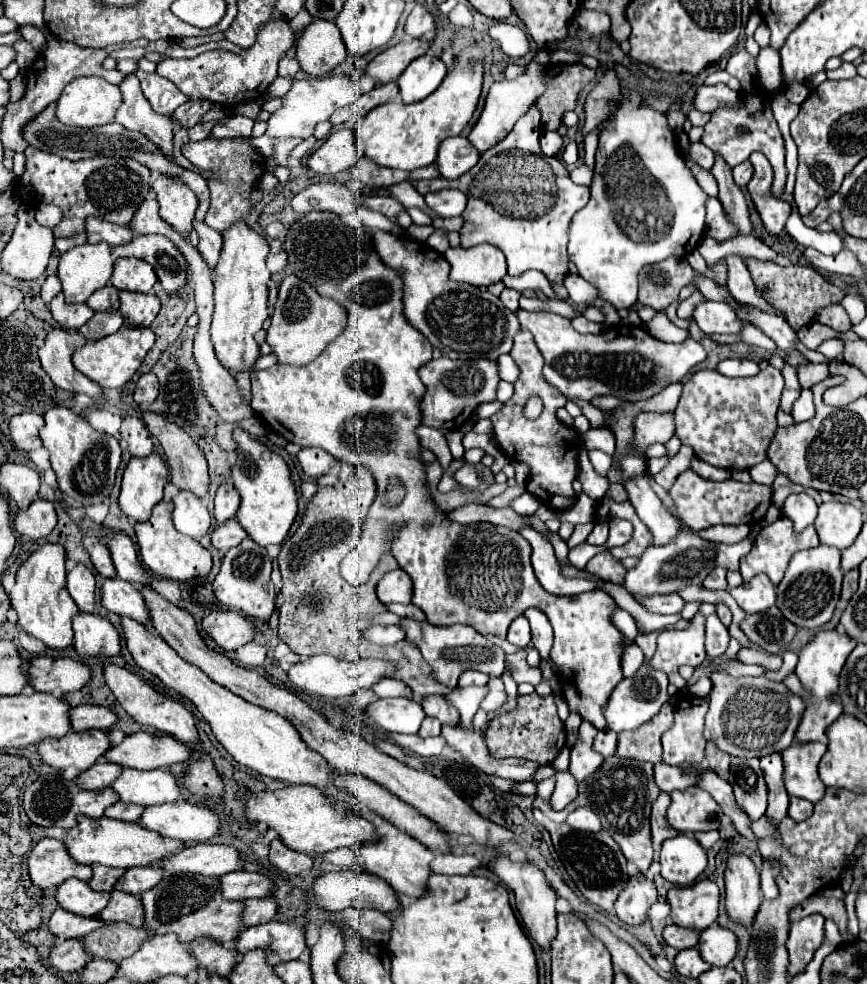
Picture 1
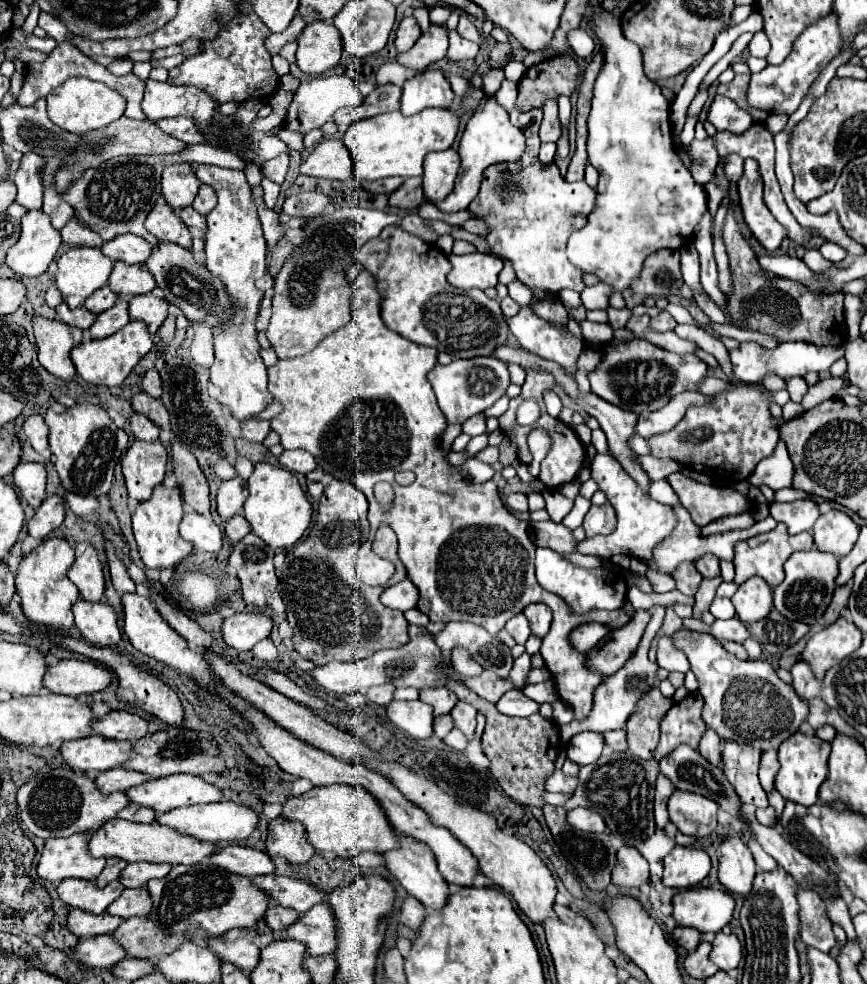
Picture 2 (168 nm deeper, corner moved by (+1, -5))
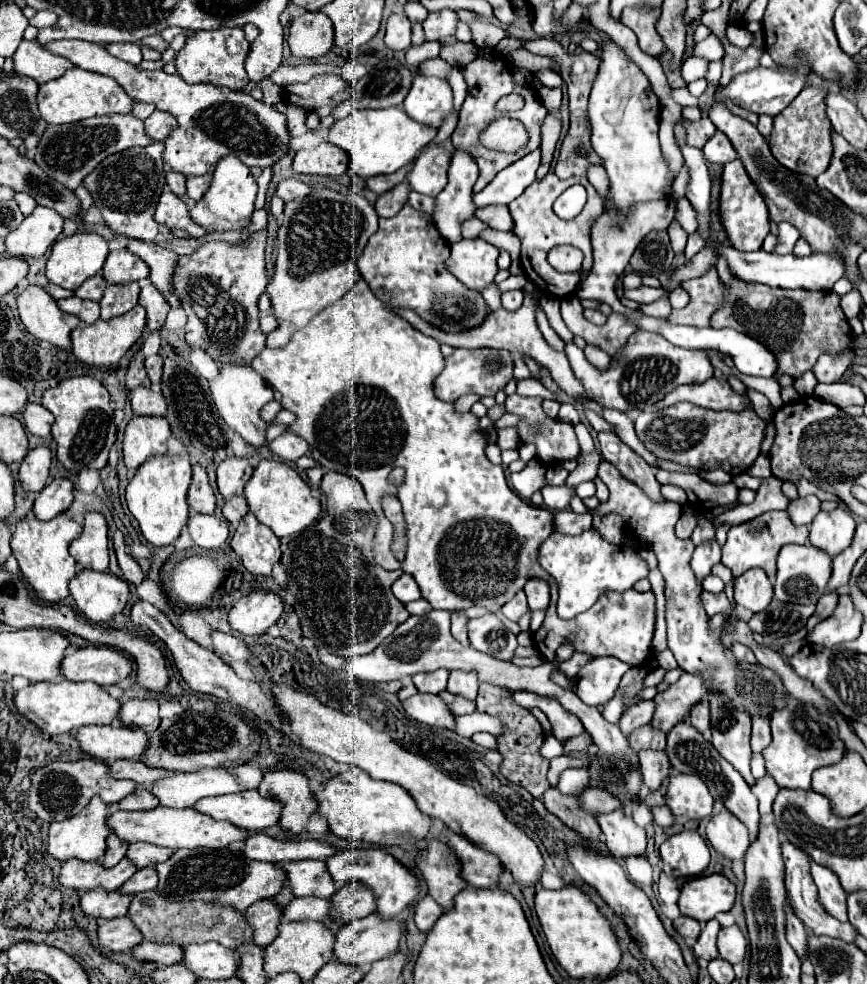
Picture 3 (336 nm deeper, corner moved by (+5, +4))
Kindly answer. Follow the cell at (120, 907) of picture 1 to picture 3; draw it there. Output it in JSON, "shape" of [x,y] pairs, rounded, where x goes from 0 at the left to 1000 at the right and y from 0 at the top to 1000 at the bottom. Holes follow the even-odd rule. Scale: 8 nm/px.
{"shape":[[[176,881],[163,883],[158,885],[146,897],[140,899],[140,908],[142,910],[156,910],[156,908],[165,908],[165,905],[176,905],[181,901],[181,885]]]}

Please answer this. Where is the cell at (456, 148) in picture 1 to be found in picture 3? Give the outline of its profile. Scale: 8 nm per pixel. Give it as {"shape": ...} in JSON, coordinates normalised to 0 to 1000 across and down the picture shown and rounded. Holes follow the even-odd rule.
{"shape":[[[509,147],[488,151],[472,178],[474,192],[488,198],[504,200],[516,188],[518,166],[520,166],[520,153],[511,151]]]}

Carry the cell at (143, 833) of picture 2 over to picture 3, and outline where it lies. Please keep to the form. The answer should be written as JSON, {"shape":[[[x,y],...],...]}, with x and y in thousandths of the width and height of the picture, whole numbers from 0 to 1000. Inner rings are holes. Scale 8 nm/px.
{"shape":[[[179,820],[174,824],[158,824],[158,826],[144,826],[144,824],[133,824],[123,830],[123,838],[128,845],[144,857],[176,857],[183,861],[195,861],[195,863],[227,863],[227,861],[239,861],[239,863],[260,863],[271,855],[280,855],[285,851],[285,845],[262,836],[262,834],[248,834],[239,828],[232,828],[223,822],[195,822],[195,820]]]}

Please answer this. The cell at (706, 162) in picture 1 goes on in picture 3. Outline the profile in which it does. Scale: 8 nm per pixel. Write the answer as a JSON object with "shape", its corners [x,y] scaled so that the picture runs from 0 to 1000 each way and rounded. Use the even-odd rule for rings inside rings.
{"shape":[[[811,119],[809,123],[785,121],[785,125],[792,131],[792,145],[797,149],[811,149],[822,139],[822,135],[827,133],[827,129],[822,127],[822,123],[818,119]]]}

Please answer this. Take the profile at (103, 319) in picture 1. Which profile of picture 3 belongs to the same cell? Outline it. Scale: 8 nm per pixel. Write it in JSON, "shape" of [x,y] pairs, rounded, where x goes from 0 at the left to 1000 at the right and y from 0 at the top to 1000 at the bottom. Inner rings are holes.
{"shape":[[[144,288],[144,290],[123,290],[121,300],[116,304],[116,324],[126,326],[130,322],[144,320],[149,314],[158,310],[160,304],[160,290]]]}

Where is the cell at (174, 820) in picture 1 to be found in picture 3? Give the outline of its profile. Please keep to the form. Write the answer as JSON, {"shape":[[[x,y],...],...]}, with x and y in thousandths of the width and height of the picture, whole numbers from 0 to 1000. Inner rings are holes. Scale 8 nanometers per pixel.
{"shape":[[[278,804],[246,812],[230,812],[223,822],[250,834],[264,834],[283,845],[296,845],[322,834],[324,816],[319,812],[301,810],[296,804]]]}

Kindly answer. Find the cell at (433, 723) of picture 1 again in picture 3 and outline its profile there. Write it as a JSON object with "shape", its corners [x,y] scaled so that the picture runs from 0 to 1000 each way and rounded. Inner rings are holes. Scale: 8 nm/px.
{"shape":[[[511,702],[511,704],[506,704],[506,706],[509,706],[509,710],[516,714],[518,723],[522,723],[525,729],[539,727],[539,725],[546,725],[546,723],[548,723],[548,714],[546,714],[546,712],[539,712],[539,710],[532,710],[532,708],[527,708],[527,706],[520,706],[518,702]]]}

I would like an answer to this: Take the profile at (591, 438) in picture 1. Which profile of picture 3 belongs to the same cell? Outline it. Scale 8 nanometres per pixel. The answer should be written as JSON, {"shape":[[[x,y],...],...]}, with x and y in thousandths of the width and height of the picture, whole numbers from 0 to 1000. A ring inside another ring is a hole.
{"shape":[[[698,466],[689,475],[689,485],[702,495],[702,509],[691,513],[686,517],[689,525],[700,525],[705,521],[714,523],[719,527],[719,534],[723,542],[730,542],[742,554],[749,554],[749,558],[755,562],[760,570],[760,580],[767,588],[767,607],[769,607],[769,649],[772,660],[776,662],[783,678],[792,684],[809,686],[811,696],[818,702],[836,702],[836,708],[850,723],[859,723],[866,729],[889,729],[892,723],[905,721],[905,708],[908,702],[903,698],[901,688],[875,674],[859,674],[848,670],[848,666],[832,653],[832,643],[818,639],[818,627],[813,619],[809,619],[806,603],[809,597],[795,576],[797,564],[799,564],[799,552],[785,550],[779,546],[776,536],[781,527],[785,525],[785,513],[776,509],[753,509],[744,503],[739,495],[735,495],[730,489],[721,487],[712,475],[702,473]]]}

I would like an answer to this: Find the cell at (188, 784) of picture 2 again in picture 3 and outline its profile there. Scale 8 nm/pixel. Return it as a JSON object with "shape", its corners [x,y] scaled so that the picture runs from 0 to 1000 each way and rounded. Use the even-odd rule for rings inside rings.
{"shape":[[[232,782],[197,786],[172,800],[188,820],[216,822],[234,810],[276,806],[278,800],[260,782]]]}

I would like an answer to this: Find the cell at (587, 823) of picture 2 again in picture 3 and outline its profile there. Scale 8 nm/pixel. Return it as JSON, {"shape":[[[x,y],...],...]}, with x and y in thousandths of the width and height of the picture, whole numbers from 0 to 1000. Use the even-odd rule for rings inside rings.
{"shape":[[[679,802],[670,806],[670,822],[679,824],[682,828],[696,828],[696,826],[707,826],[714,822],[716,816],[712,810],[707,810],[702,804],[696,802]]]}

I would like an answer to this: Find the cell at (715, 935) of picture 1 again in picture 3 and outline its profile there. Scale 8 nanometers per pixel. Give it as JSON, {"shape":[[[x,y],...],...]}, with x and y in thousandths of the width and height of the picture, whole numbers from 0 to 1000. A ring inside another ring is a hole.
{"shape":[[[850,940],[832,944],[829,952],[827,952],[827,964],[832,975],[841,977],[843,981],[852,979],[859,973],[859,964],[862,964],[862,954],[859,950],[852,946]]]}

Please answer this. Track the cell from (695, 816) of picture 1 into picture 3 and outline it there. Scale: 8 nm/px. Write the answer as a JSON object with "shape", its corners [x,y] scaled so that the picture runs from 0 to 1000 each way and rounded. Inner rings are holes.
{"shape":[[[776,788],[769,800],[769,820],[781,830],[809,834],[822,824],[822,810],[804,788]]]}

